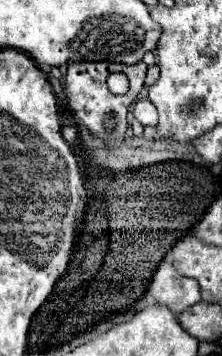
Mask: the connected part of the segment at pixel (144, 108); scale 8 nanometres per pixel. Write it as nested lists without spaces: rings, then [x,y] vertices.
[[[138,99],[138,101],[134,103],[132,113],[134,113],[134,117],[136,117],[144,127],[158,123],[158,113],[156,113],[156,107],[152,105],[150,99]]]

